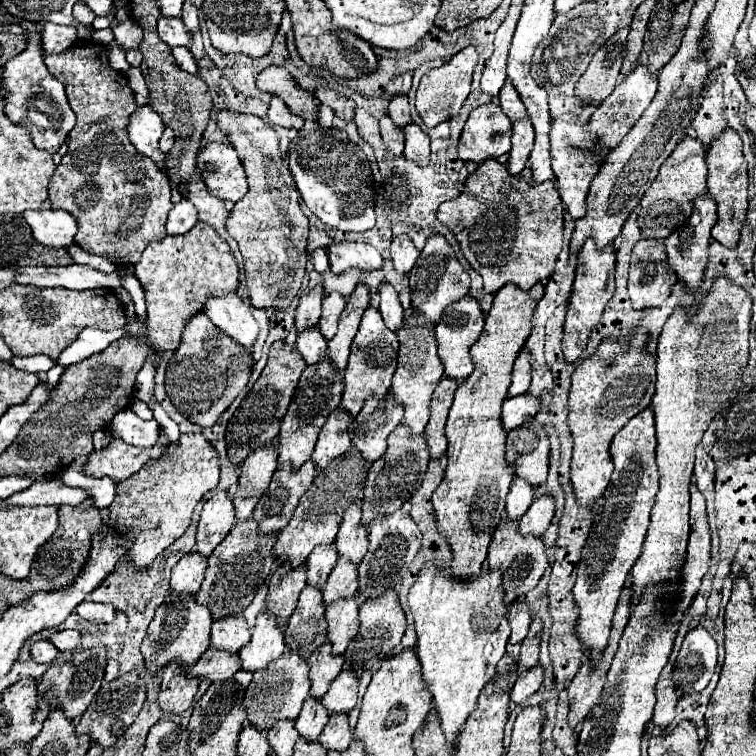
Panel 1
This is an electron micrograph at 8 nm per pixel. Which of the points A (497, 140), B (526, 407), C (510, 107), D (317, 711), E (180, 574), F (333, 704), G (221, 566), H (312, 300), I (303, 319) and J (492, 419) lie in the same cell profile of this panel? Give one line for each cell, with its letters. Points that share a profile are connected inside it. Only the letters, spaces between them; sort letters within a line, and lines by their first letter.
A
B
C
D
E
F
G
H I
J

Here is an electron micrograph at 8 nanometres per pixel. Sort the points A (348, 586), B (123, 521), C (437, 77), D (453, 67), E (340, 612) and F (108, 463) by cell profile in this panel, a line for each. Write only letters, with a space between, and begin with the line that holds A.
A
B
C D
E
F

